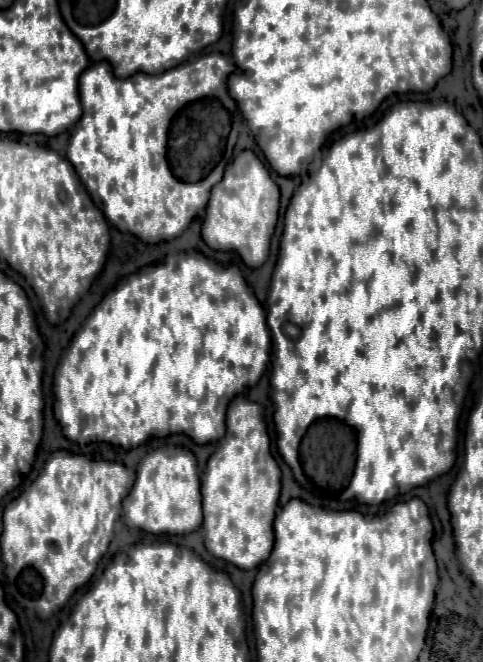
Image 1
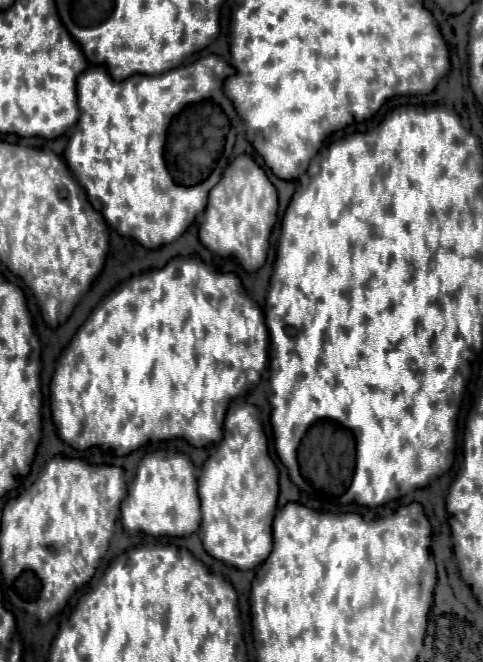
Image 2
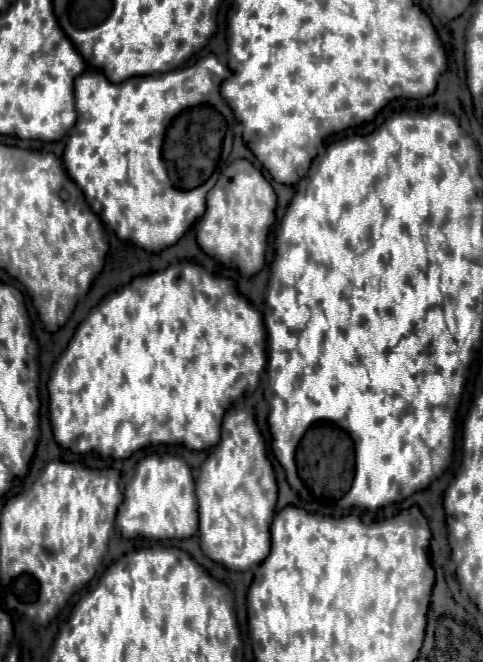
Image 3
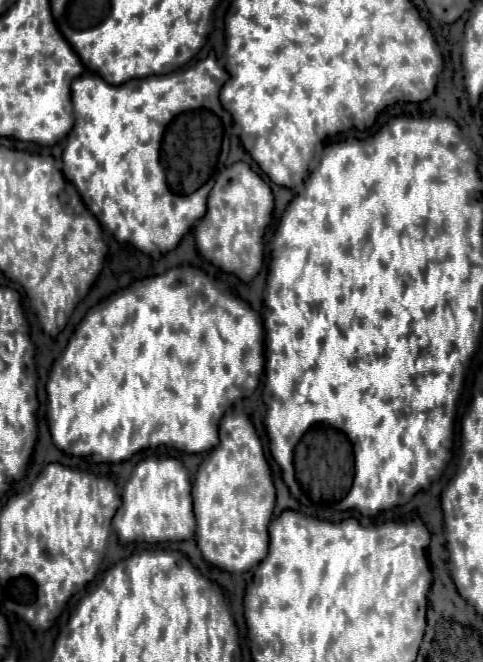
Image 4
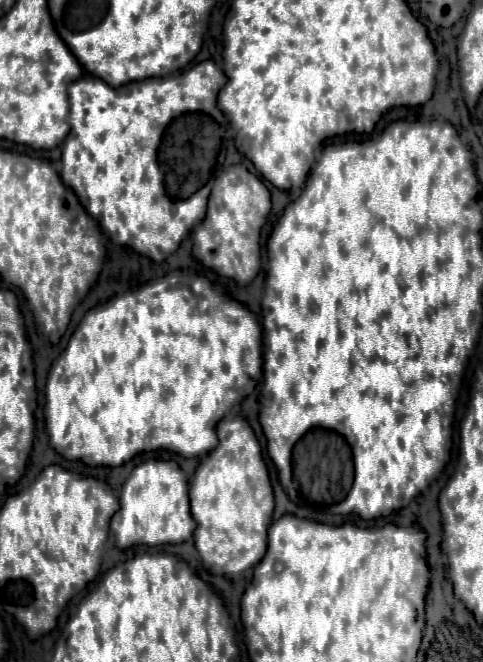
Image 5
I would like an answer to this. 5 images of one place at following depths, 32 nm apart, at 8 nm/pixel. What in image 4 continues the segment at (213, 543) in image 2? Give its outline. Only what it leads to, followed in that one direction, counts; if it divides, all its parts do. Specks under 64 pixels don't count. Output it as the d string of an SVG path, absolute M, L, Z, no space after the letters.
M228 412L220 422L220 444L210 450L192 480L192 498L194 498L194 516L198 522L196 544L202 552L202 558L224 572L246 572L260 564L268 554L268 524L274 512L276 490L272 484L270 466L264 458L262 442L244 412Z

